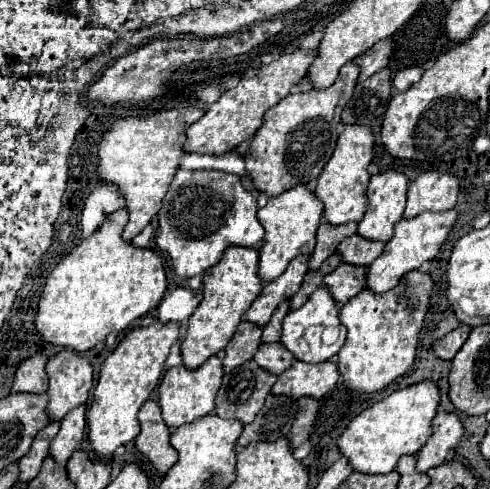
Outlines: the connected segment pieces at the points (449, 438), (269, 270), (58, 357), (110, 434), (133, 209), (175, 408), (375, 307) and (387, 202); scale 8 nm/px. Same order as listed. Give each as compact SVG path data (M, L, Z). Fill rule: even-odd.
M439 410L433 420L433 434L417 454L417 470L427 472L445 462L447 454L461 442L465 428L455 412Z
M293 186L291 190L285 190L273 198L259 210L257 218L261 220L265 228L265 238L259 248L259 276L265 282L271 282L273 278L281 276L287 268L287 264L297 254L311 254L317 242L317 228L323 218L323 204L317 198L315 192L311 192L307 186Z
M61 350L47 362L49 374L49 406L47 412L51 420L61 420L69 410L87 402L93 368L87 358L75 350Z
M155 318L149 326L137 326L129 330L119 342L119 346L113 350L113 354L103 362L93 402L87 412L89 440L93 444L93 450L101 458L105 458L105 454L113 454L117 446L135 440L141 432L137 412L149 398L149 394L159 386L159 380L165 370L165 360L179 336L179 322L159 322Z
M189 98L177 108L161 110L151 116L129 116L117 120L103 136L99 144L99 174L105 182L117 184L127 200L129 222L123 230L123 238L127 242L131 242L131 238L137 236L157 216L167 188L179 170L179 160L185 154L185 130L203 114L205 106L197 106L197 102L191 102Z
M211 356L205 364L201 364L195 370L183 364L169 368L159 386L159 404L161 404L161 414L165 424L169 424L169 428L179 428L205 414L211 414L215 408L215 398L217 398L221 380L223 380L223 362L219 356Z
M411 270L399 280L395 288L383 294L377 294L371 288L363 288L349 300L349 304L341 308L339 318L347 328L347 340L339 350L337 364L343 382L351 390L377 392L411 368L433 290L435 280L429 274Z
M385 170L371 176L367 188L369 208L359 222L357 234L367 240L387 242L393 236L395 224L403 218L407 186L409 180L397 170Z

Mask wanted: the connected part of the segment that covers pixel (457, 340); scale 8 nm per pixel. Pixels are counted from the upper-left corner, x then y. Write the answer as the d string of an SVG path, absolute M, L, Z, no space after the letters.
M461 324L461 326L455 328L453 332L445 334L445 336L439 338L439 340L435 340L435 344L433 344L435 354L437 354L439 358L443 358L443 360L451 360L451 358L457 354L457 350L465 344L469 332L471 332L471 326Z

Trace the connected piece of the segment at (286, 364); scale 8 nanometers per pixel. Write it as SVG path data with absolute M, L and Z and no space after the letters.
M281 342L261 344L257 354L253 356L253 360L257 360L257 364L261 368L265 368L267 372L273 372L273 374L281 374L297 362L295 356L285 346L281 346Z

